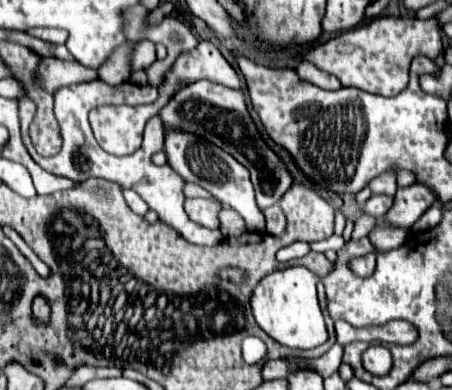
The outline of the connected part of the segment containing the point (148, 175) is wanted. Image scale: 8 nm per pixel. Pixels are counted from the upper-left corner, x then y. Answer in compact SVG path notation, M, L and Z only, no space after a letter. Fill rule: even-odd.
M94 79L94 81L88 81L88 83L76 83L76 85L60 87L54 93L54 115L56 115L56 121L60 125L60 137L62 137L60 153L56 157L40 157L36 153L36 149L32 147L30 137L28 137L28 125L30 125L32 117L34 117L36 107L34 107L34 103L30 99L28 101L20 101L22 141L24 141L26 149L28 149L28 153L32 155L32 159L42 169L46 169L48 173L54 173L54 175L60 175L60 177L68 177L68 179L72 179L76 183L82 183L82 181L86 181L90 177L102 177L102 179L118 183L120 187L134 189L148 203L148 207L158 213L160 221L164 221L166 225L174 227L188 243L204 245L204 247L218 245L224 239L220 231L212 231L208 227L202 227L202 225L190 221L190 217L184 213L184 193L182 193L184 181L182 181L182 177L178 173L172 173L170 165L158 167L150 159L154 153L164 149L164 127L162 127L160 117L152 117L146 123L142 147L138 151L134 151L132 155L126 155L126 157L116 157L116 155L106 153L96 143L96 139L92 135L88 113L94 107L100 107L100 105L122 105L122 103L126 103L126 105L146 105L146 103L156 101L156 97L158 97L158 89L152 87L152 85L140 87L140 85L134 85L134 83L122 83L118 87L110 87L110 85L102 83L100 79Z

